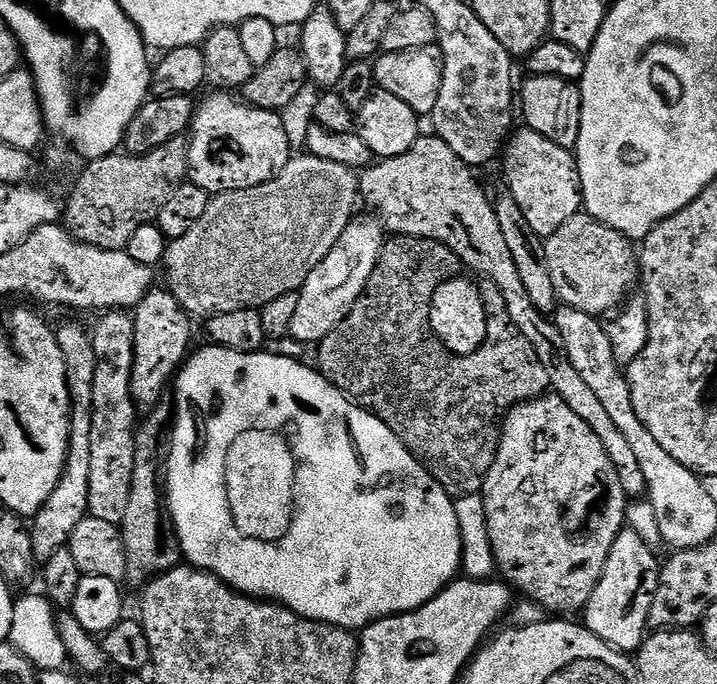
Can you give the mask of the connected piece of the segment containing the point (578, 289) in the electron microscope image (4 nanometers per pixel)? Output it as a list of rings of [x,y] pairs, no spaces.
[[[579,212],[566,220],[556,232],[545,239],[546,266],[554,285],[557,299],[566,306],[582,311],[595,318],[602,318],[606,312],[619,309],[631,295],[630,288],[639,279],[638,256],[633,243],[617,231],[598,223],[587,212]]]

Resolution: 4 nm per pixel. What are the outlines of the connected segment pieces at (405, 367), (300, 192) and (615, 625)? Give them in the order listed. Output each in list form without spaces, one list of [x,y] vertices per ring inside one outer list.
[[[408,236],[391,237],[384,245],[380,253],[379,262],[377,262],[374,274],[368,280],[366,290],[359,296],[358,302],[354,305],[350,314],[340,323],[334,330],[330,330],[330,334],[326,334],[326,338],[320,341],[315,363],[318,365],[320,375],[325,376],[335,388],[339,388],[345,393],[352,403],[357,404],[359,408],[364,408],[367,412],[374,413],[382,422],[386,422],[386,426],[390,426],[390,430],[404,443],[406,450],[410,450],[410,454],[416,459],[420,465],[426,469],[434,479],[444,487],[449,496],[459,498],[459,496],[472,496],[481,491],[484,487],[484,479],[490,470],[490,466],[496,457],[496,446],[500,443],[500,429],[502,417],[515,407],[517,404],[523,404],[528,400],[534,400],[539,396],[545,395],[551,387],[551,371],[549,367],[538,358],[537,351],[534,350],[533,344],[511,324],[498,326],[490,324],[487,328],[487,337],[483,344],[474,353],[468,356],[456,356],[445,349],[443,343],[437,339],[433,339],[430,322],[427,314],[430,311],[431,299],[438,288],[442,287],[449,280],[457,277],[459,260],[452,250],[445,244],[432,241],[430,239],[422,239]]]
[[[293,155],[288,165],[262,186],[215,193],[209,199],[206,214],[182,238],[169,243],[162,261],[163,267],[168,267],[166,288],[189,317],[234,314],[234,310],[247,308],[259,310],[274,302],[274,298],[299,293],[314,266],[330,254],[346,226],[352,223],[352,207],[356,200],[358,204],[357,173],[344,164],[303,155]]]
[[[631,526],[621,528],[618,538],[614,538],[614,546],[610,546],[602,578],[598,578],[598,586],[594,586],[594,594],[590,594],[588,605],[582,610],[584,627],[617,652],[635,653],[649,631],[650,606],[660,585],[661,567],[661,561],[656,561],[642,533],[635,532]]]

